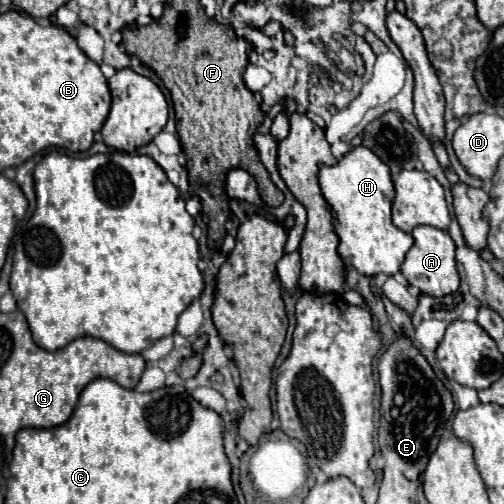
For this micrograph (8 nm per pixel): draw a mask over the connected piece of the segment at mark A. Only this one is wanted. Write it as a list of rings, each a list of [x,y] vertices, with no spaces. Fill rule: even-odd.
[[[416,226],[412,230],[414,244],[408,250],[404,264],[402,264],[402,274],[406,276],[410,286],[416,286],[422,294],[428,296],[446,296],[458,290],[460,286],[460,276],[456,270],[456,258],[454,258],[454,242],[448,232],[432,228],[432,226]]]

